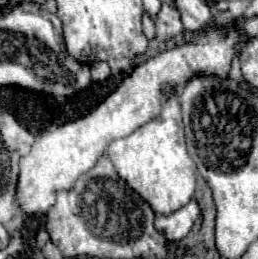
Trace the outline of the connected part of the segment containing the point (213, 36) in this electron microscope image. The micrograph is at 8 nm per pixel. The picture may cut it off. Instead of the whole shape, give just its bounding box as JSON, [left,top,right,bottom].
[16,24,242,216]

